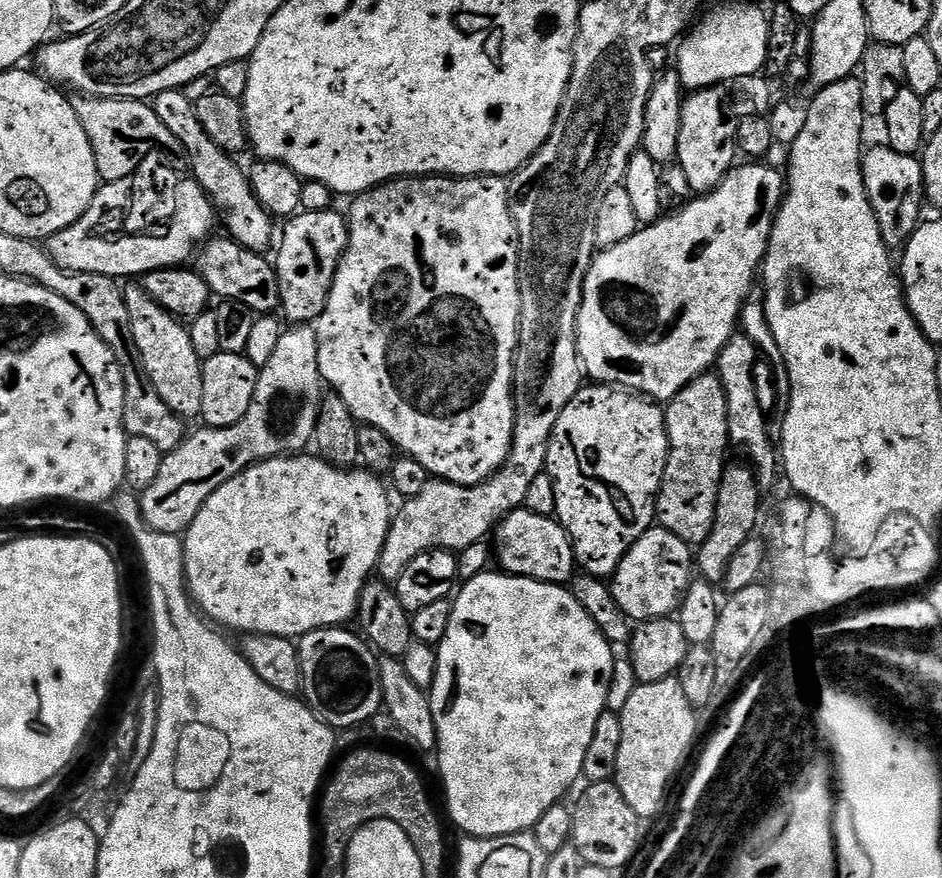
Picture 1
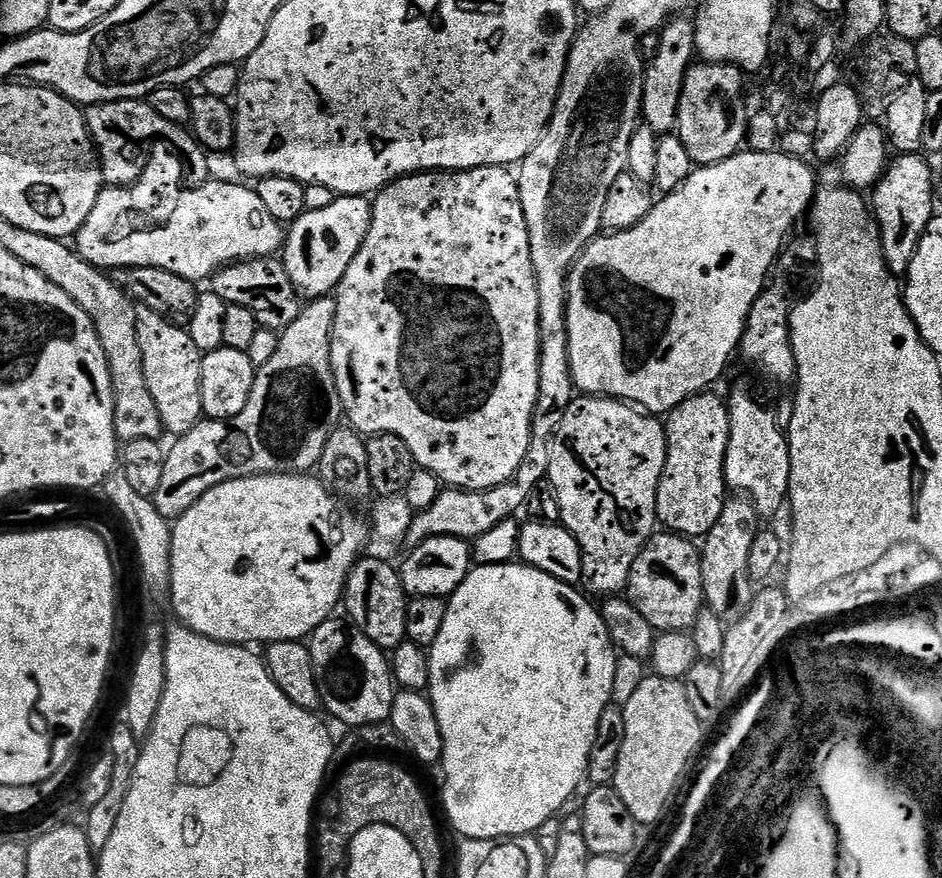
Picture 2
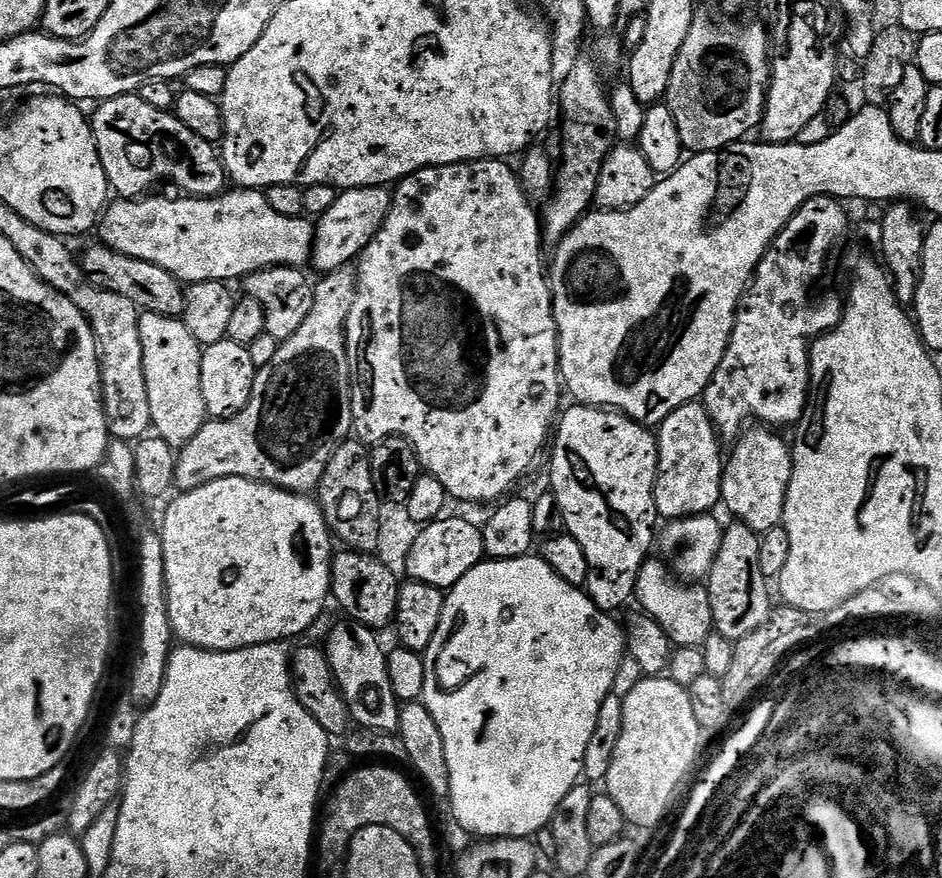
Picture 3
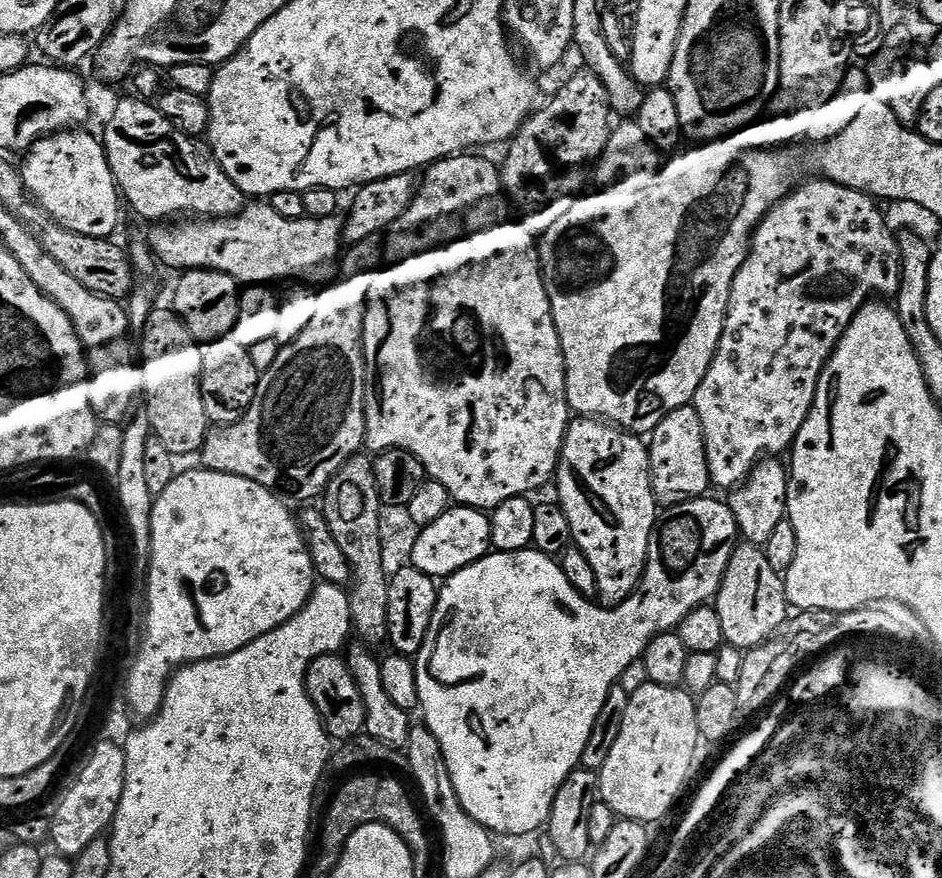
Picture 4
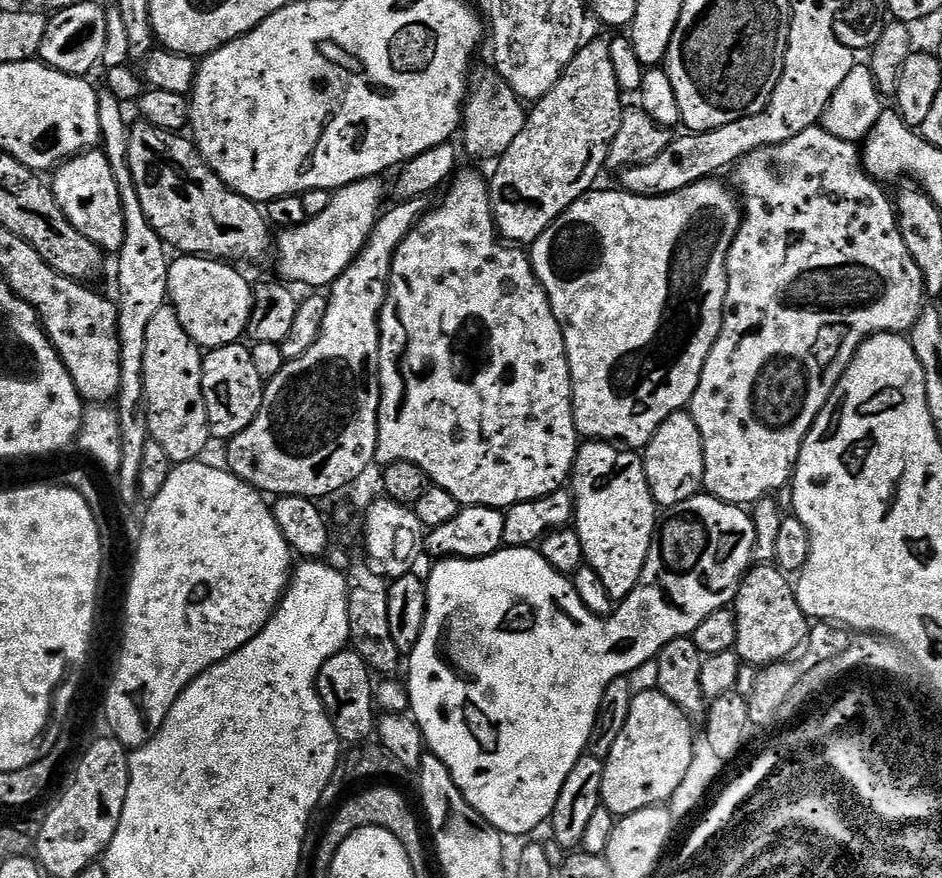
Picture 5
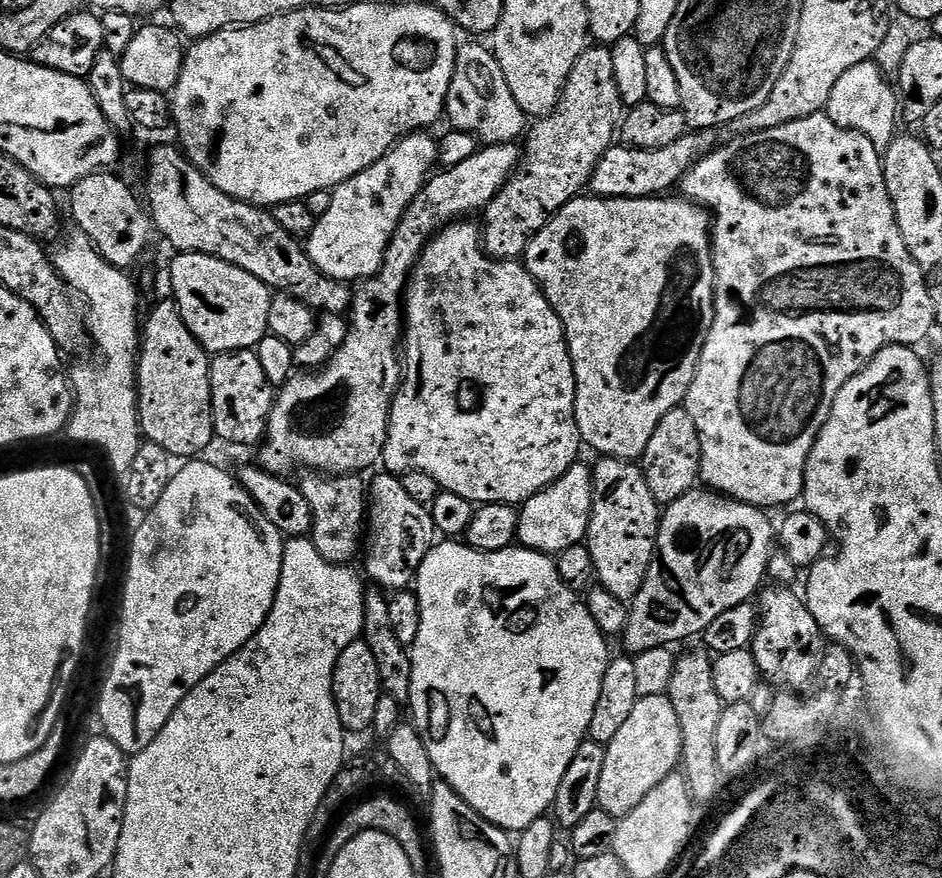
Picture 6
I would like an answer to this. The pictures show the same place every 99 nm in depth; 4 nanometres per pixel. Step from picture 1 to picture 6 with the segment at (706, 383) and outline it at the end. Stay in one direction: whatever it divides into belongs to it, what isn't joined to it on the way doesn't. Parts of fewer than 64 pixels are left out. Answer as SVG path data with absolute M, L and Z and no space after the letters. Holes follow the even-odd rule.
M683 406L670 410L670 414L658 422L644 451L642 467L646 486L650 486L650 494L654 494L656 503L661 506L674 503L697 487L700 480L700 435L698 426L694 426L694 418L690 418Z

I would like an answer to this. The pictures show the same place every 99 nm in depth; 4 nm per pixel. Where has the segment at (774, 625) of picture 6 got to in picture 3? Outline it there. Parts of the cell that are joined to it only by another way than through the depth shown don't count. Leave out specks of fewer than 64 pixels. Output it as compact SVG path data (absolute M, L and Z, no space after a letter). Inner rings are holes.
M732 522L729 528L727 525L723 529L723 533L724 537L720 543L718 558L714 558L712 569L706 577L706 587L708 589L708 597L710 598L714 632L726 640L735 642L745 638L748 634L753 634L770 619L774 601L772 601L771 594L768 593L769 585L762 574L762 562L758 562L760 536L754 530L750 530L750 526L739 522Z

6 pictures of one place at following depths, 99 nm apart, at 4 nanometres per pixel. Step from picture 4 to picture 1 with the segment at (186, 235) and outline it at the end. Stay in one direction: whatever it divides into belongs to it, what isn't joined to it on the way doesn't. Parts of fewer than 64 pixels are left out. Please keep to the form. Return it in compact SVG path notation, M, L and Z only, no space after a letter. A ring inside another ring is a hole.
M120 180L105 183L96 193L94 202L66 230L48 237L46 251L50 259L67 272L89 272L113 278L136 276L142 278L148 272L159 268L178 268L193 259L194 250L199 249L213 235L212 227L217 227L216 209L208 201L208 196L193 182L188 193L183 195L179 215L171 233L164 240L119 240L118 217L120 217Z

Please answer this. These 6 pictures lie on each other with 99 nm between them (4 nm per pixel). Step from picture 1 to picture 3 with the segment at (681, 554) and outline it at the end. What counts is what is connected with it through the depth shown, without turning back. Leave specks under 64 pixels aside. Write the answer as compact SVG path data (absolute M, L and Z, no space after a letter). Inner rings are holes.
M649 558L644 561L638 574L634 600L640 603L637 604L639 611L654 618L654 622L666 630L670 642L676 648L703 648L714 632L707 587L679 579L663 559Z

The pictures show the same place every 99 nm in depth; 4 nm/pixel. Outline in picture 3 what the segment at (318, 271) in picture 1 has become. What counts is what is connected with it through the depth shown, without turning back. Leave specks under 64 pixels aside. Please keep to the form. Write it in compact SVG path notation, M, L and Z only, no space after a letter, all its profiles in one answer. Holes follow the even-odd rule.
M383 185L343 189L330 210L317 219L313 235L313 266L327 274L353 263L377 236L391 206L391 191Z

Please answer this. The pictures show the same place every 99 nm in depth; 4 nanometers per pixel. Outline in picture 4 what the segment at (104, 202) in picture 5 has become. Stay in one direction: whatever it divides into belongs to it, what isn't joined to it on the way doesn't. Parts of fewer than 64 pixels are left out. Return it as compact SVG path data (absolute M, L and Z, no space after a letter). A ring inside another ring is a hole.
M65 130L55 132L52 136L44 136L28 149L23 157L24 166L19 169L20 177L24 180L24 189L29 196L36 201L38 207L50 214L66 230L74 230L78 234L87 236L113 235L112 231L120 224L120 208L122 209L122 197L116 186L116 179L108 165L108 159L104 153L104 145L84 130Z

